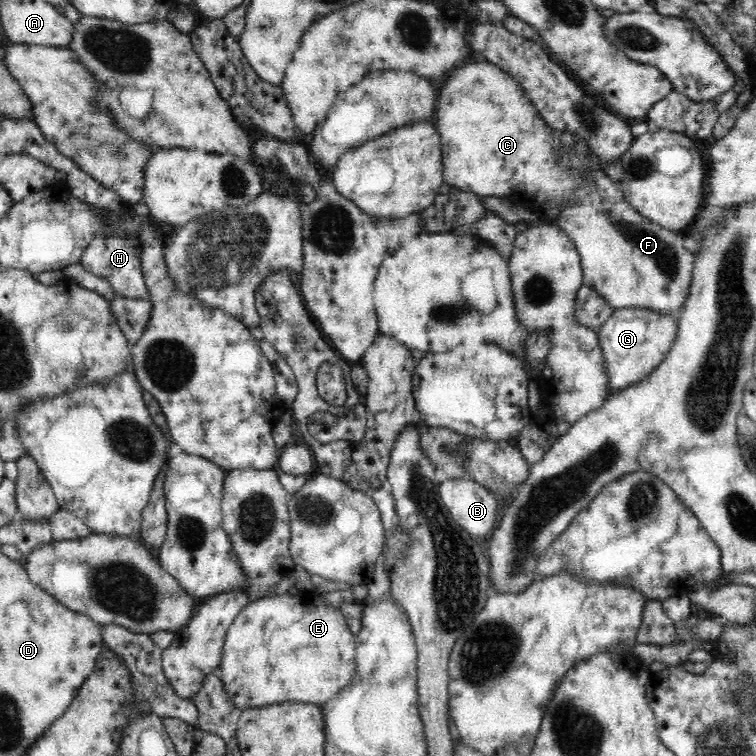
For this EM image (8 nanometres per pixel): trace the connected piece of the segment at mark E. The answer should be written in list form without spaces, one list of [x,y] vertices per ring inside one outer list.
[[[305,592],[298,596],[271,595],[248,603],[228,629],[220,658],[220,678],[229,698],[240,710],[260,708],[284,700],[300,700],[322,706],[340,690],[346,689],[354,676],[357,636],[352,634],[344,615],[335,606],[324,601],[320,592]]]

